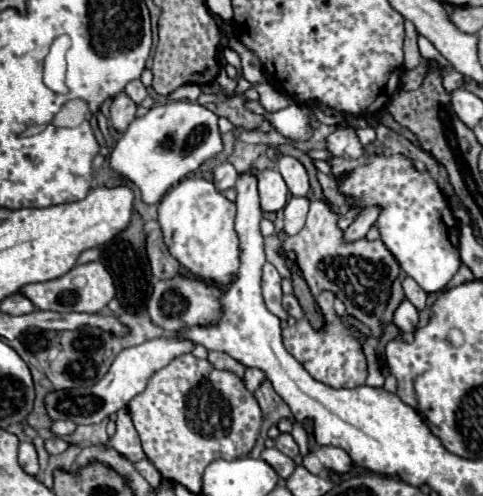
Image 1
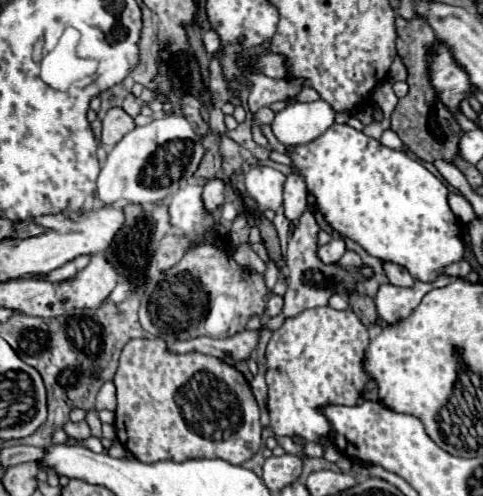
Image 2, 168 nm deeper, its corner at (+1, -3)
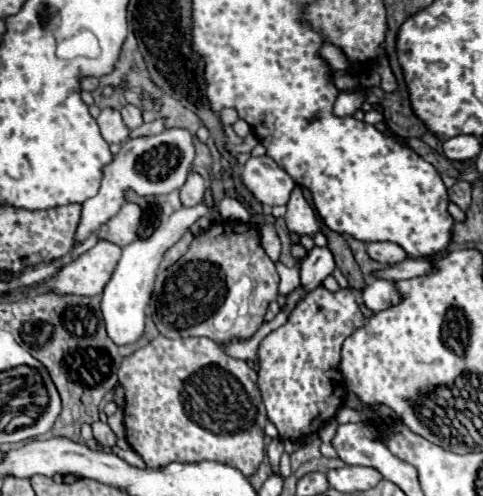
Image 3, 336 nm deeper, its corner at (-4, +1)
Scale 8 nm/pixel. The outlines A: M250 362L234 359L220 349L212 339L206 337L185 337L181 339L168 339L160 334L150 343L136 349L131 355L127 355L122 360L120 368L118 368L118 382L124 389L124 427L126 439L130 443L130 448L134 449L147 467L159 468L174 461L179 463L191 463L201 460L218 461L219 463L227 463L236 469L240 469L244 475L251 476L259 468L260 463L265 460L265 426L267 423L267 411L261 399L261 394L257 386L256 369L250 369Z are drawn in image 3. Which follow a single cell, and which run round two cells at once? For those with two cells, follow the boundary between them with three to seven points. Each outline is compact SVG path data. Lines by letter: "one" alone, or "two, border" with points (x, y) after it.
A: one

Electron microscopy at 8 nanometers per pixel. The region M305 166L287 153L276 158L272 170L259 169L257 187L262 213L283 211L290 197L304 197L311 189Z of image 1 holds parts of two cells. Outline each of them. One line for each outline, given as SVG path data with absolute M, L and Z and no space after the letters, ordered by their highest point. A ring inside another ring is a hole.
M284 153L284 155L276 158L275 167L280 171L284 183L288 186L290 197L307 197L311 189L308 180L309 175L300 160Z
M272 167L272 170L260 168L255 176L262 213L282 212L290 198L290 193L280 171L276 167Z

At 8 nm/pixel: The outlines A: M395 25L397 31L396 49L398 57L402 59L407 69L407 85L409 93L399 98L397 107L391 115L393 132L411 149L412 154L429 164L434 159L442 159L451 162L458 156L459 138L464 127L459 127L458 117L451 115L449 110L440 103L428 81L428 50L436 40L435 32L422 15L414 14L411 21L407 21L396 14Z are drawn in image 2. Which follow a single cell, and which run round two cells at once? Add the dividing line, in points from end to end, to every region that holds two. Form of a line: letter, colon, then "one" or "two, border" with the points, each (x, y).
A: one

